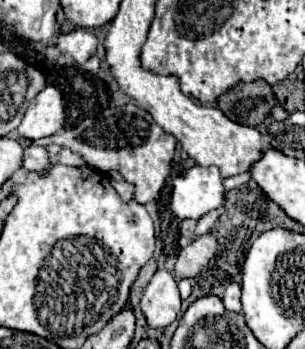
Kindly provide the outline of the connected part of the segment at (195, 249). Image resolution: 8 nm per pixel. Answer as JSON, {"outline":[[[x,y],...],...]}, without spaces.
{"outline":[[[205,233],[187,247],[183,247],[173,267],[175,279],[197,277],[207,267],[209,259],[215,255],[215,249],[217,249],[217,239],[213,233]]]}

